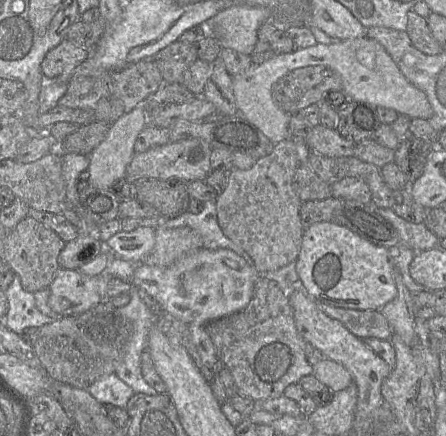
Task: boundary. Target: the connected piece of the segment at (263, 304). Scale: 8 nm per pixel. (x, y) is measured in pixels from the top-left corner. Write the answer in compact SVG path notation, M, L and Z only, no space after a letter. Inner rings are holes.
M260 276L255 282L251 300L243 310L209 321L205 327L215 347L218 359L233 376L237 393L255 402L284 395L287 386L297 384L304 376L314 373L313 366L305 357L305 346L308 343L295 326L288 291L284 291L274 280Z

